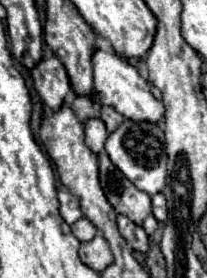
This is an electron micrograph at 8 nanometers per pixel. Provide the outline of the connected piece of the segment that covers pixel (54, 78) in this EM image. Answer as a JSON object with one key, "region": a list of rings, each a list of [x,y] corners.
{"region":[[[44,55],[34,67],[32,67],[32,81],[34,89],[42,97],[42,101],[52,109],[58,111],[64,103],[70,89],[70,79],[66,75],[66,69],[54,55]]]}

